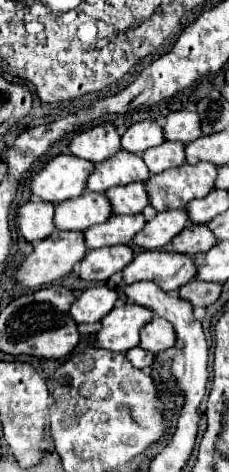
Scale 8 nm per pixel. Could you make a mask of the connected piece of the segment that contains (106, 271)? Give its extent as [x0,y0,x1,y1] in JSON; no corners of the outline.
[77,244,133,282]

